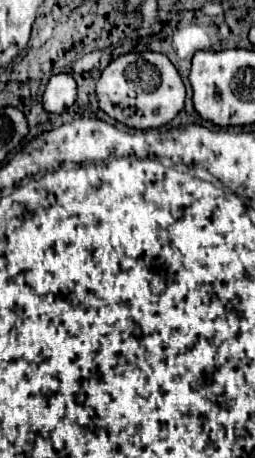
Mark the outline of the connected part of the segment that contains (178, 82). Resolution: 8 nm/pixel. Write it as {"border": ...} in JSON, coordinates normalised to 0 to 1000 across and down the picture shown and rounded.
{"border":[[[620,114],[565,118],[486,118],[424,140],[400,157],[376,210],[392,236],[471,271],[541,284],[627,279],[659,271],[722,236],[722,179],[675,135]]]}

